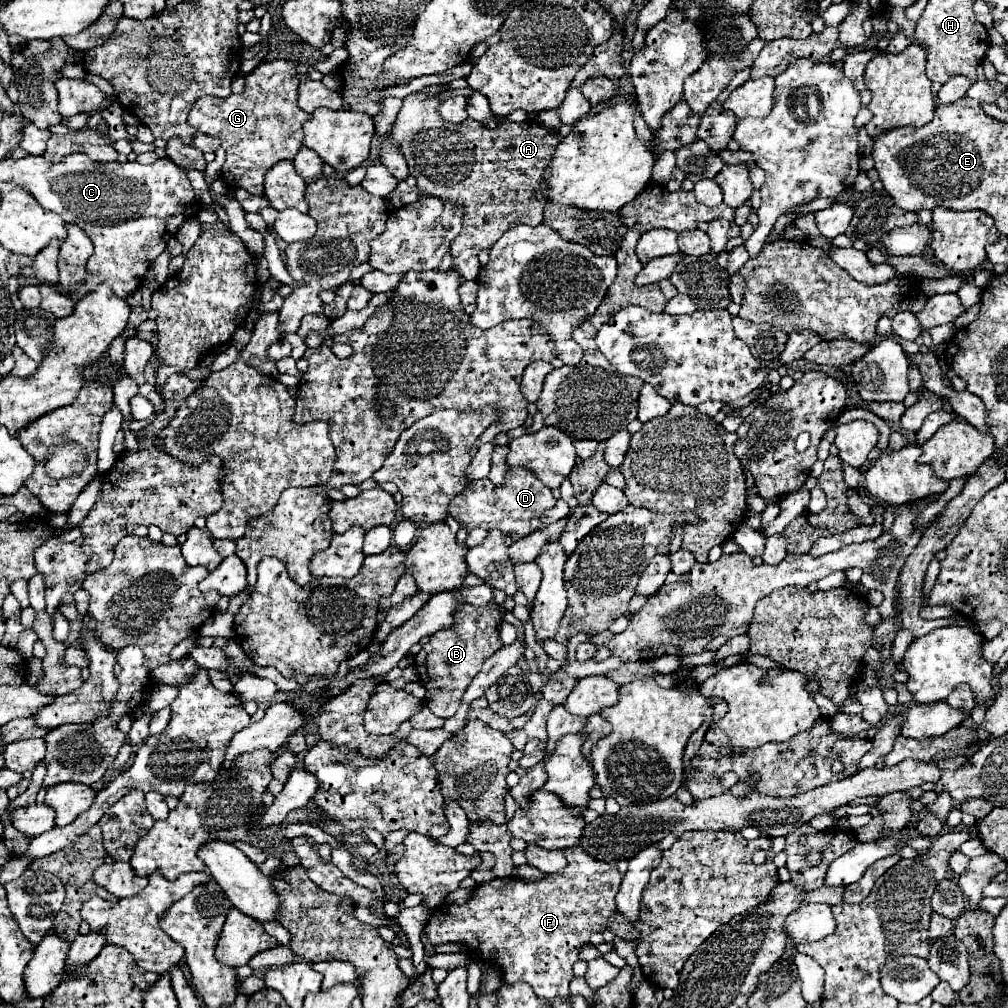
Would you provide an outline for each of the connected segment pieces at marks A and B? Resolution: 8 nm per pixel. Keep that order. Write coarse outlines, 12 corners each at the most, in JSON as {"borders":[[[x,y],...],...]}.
{"borders":[[[408,95],[388,137],[424,195],[466,207],[462,281],[542,223],[562,141],[538,121],[446,123]],[[464,605],[414,665],[442,719],[502,641],[502,605]]]}

